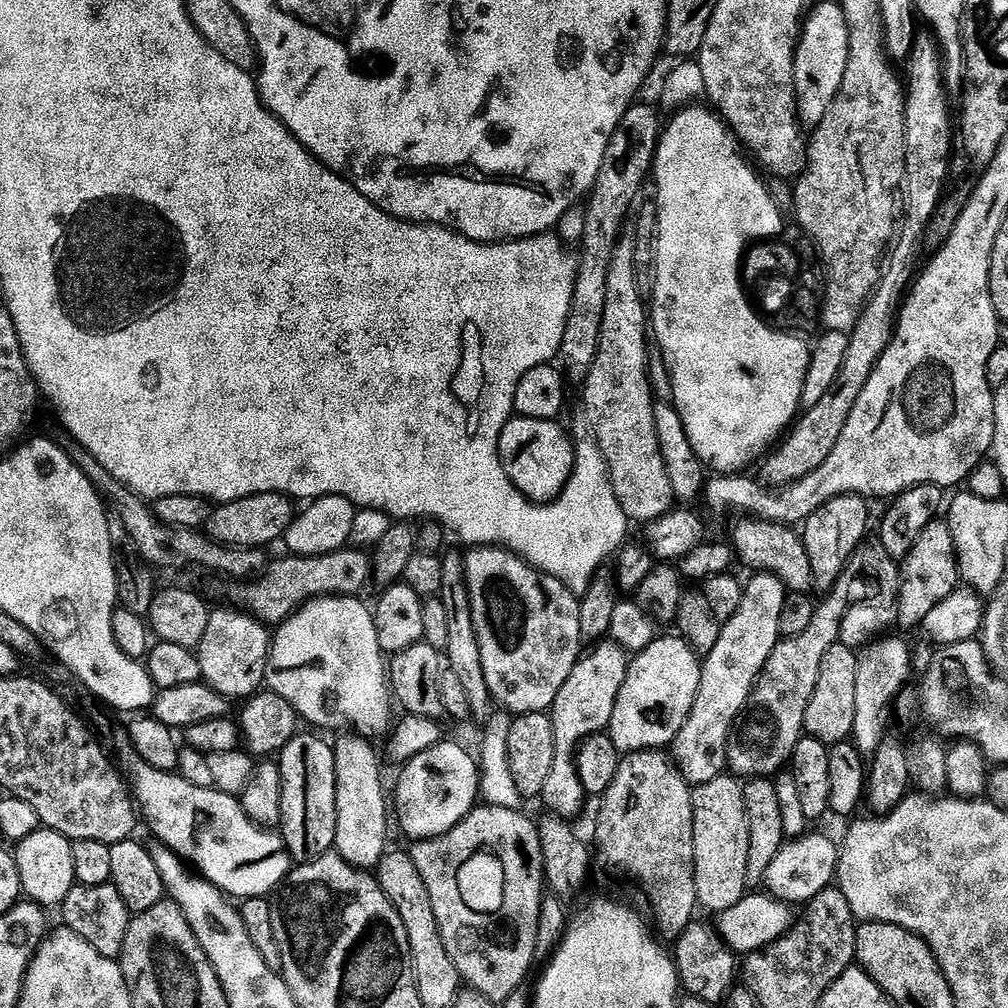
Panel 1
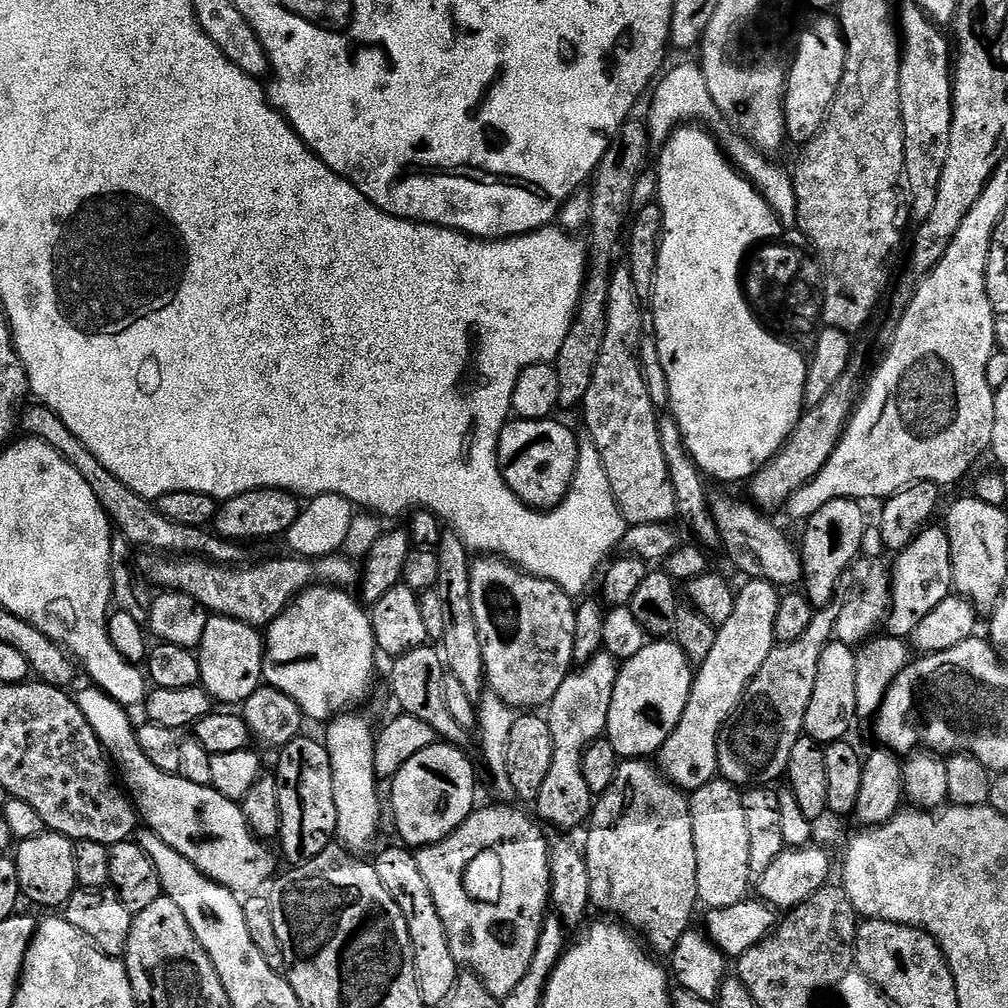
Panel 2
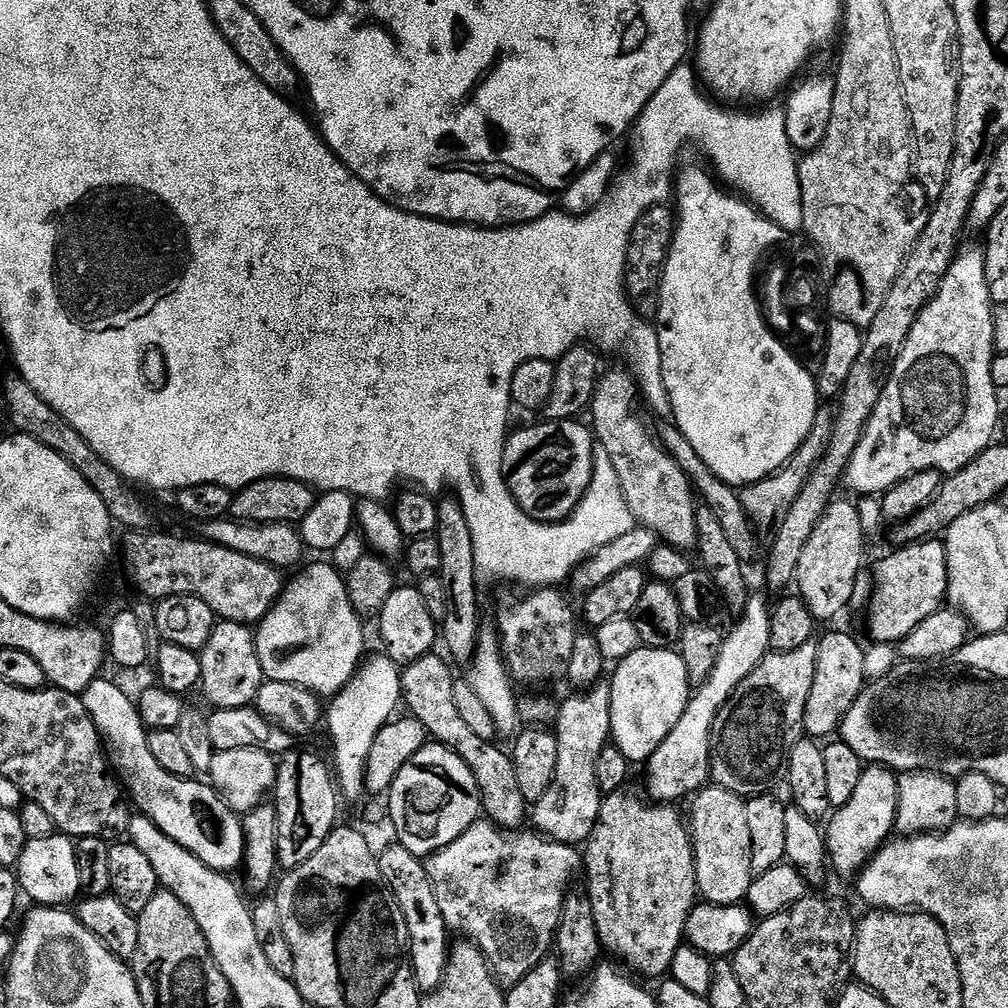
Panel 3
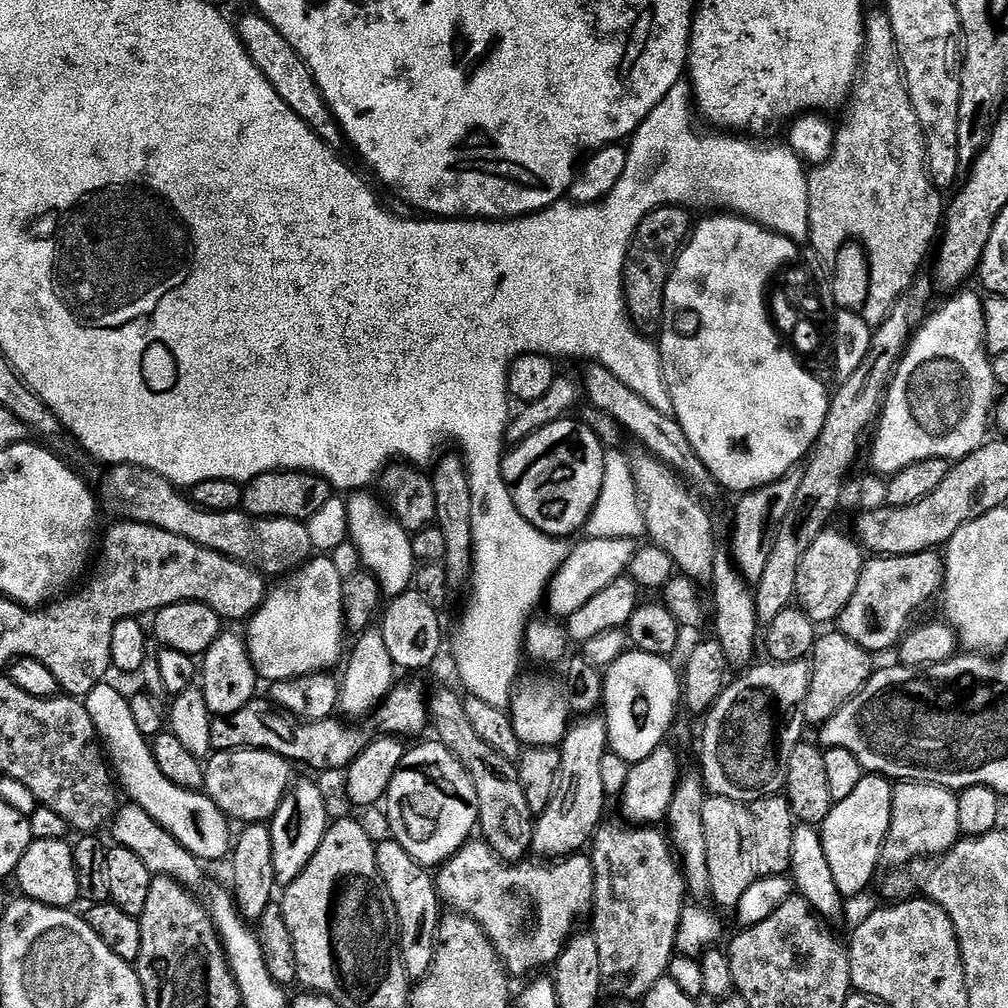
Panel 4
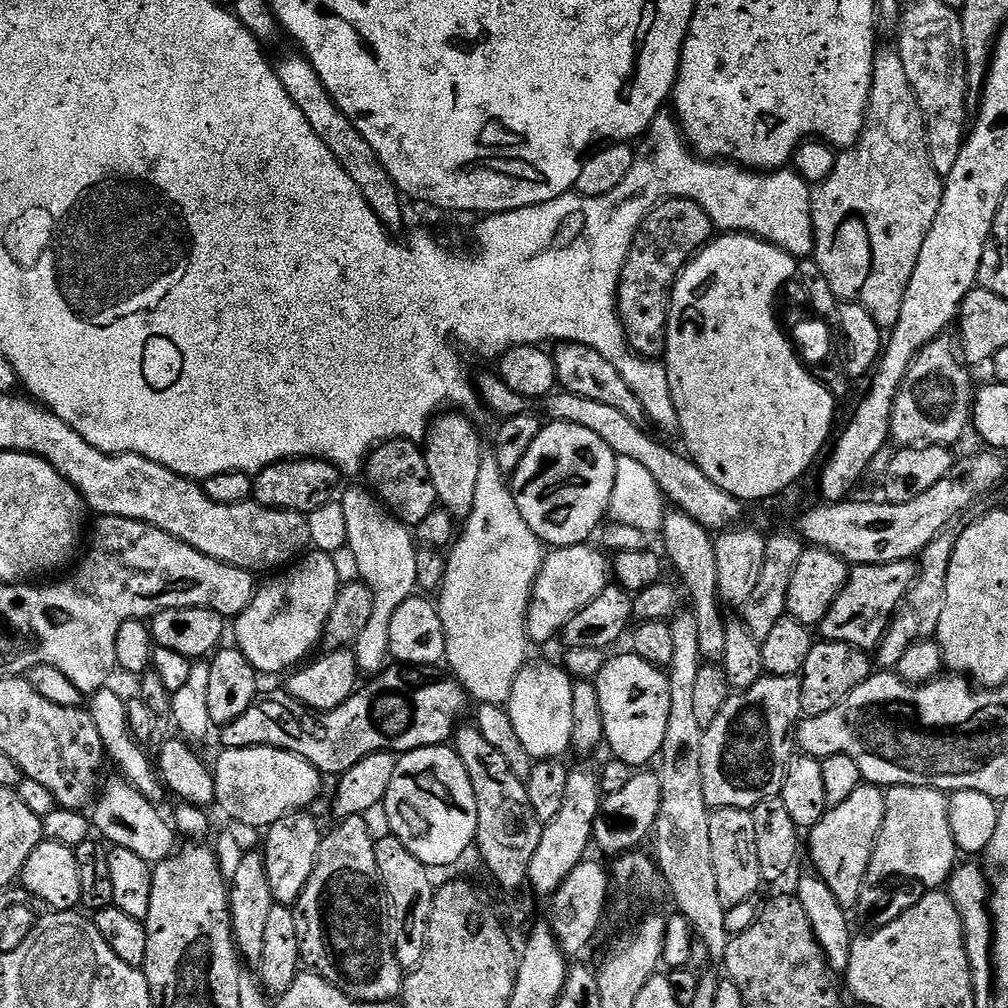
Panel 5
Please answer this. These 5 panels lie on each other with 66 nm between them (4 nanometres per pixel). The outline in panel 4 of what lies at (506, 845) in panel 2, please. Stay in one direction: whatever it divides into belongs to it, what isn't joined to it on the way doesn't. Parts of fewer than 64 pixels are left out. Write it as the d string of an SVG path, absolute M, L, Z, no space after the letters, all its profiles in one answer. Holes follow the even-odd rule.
M472 838L463 848L457 850L449 860L439 865L435 873L436 891L440 893L441 901L448 904L449 909L455 910L461 916L469 916L472 920L484 927L484 932L496 947L496 953L500 961L508 969L509 977L524 976L543 964L555 965L563 950L565 941L573 935L576 927L576 919L579 916L587 917L592 910L594 898L594 866L591 855L573 854L563 857L559 862L536 862L540 864L528 864L529 862L505 862L489 844L483 839ZM516 892L525 896L532 903L532 912L536 915L536 925L529 936L516 936Z

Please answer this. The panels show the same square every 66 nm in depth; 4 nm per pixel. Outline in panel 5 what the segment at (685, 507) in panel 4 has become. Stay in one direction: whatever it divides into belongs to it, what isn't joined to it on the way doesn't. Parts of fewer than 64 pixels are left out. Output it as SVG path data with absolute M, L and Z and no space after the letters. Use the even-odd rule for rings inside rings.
M683 510L669 511L664 517L662 537L664 548L672 559L677 570L684 578L689 592L692 594L692 610L696 614L694 622L698 626L698 644L700 655L705 661L723 661L726 650L724 630L726 620L723 620L721 605L718 603L718 566L716 565L716 545L710 532L689 516Z

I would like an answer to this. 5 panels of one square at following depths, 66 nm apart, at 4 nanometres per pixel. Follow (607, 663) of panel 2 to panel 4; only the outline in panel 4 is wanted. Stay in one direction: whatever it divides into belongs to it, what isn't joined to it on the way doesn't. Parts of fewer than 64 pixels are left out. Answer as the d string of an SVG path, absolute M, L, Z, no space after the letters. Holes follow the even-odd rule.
M588 714L577 720L559 745L562 766L556 793L550 798L546 810L534 820L536 829L532 835L532 852L540 858L563 858L587 849L596 829L605 819L606 797L602 790L601 766L602 758L610 751L608 723L600 714Z

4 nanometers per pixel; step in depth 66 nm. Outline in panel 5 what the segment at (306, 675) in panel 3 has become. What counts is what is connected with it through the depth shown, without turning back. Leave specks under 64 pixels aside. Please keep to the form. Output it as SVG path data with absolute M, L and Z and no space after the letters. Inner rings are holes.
M315 550L265 580L268 581L257 587L246 610L235 617L234 644L257 673L287 673L307 661L313 655L311 652L318 648L341 583L331 555Z

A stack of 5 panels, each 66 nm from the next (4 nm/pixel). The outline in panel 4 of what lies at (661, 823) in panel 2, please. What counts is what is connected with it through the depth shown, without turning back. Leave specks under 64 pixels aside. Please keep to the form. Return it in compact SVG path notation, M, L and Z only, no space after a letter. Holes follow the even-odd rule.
M624 822L608 823L601 823L590 841L590 855L596 879L590 933L597 942L601 974L607 987L612 987L624 1000L640 1002L652 989L654 982L667 976L672 957L677 955L678 922L686 906L684 874L669 837L659 827L629 826Z

